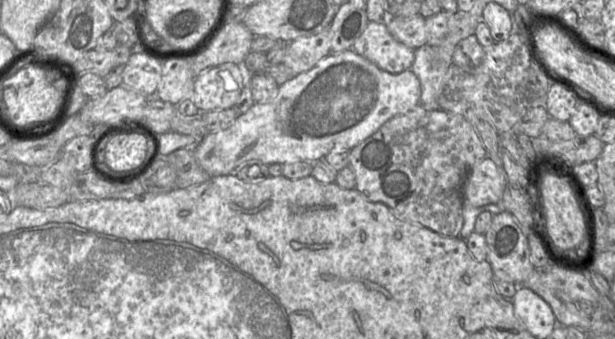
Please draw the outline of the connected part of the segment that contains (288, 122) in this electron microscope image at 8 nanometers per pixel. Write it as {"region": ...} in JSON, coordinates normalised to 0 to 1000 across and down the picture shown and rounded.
{"region":[[[574,147],[538,153],[504,206],[454,251],[441,298],[413,304],[398,333],[389,336],[371,378],[335,392],[311,440],[340,519],[376,513],[392,481],[405,472],[421,472],[429,484],[525,475],[538,451],[567,448],[626,360],[676,316],[683,307],[683,280],[683,239],[668,204],[633,215]]]}

